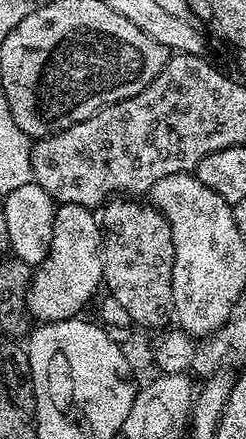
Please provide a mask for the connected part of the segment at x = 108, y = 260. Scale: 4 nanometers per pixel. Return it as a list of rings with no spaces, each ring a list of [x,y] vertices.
[[[113,197],[100,208],[103,287],[113,294],[114,301],[125,310],[127,318],[134,319],[141,327],[161,329],[173,315],[173,230],[162,211],[148,202],[141,202],[145,201]]]

